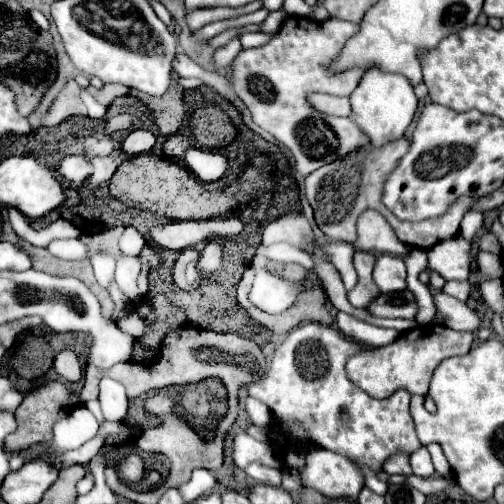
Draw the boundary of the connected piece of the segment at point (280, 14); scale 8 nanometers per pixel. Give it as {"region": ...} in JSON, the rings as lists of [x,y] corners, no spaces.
{"region":[[[283,9],[270,12],[263,24],[260,25],[260,31],[276,33],[287,17],[288,14]]]}

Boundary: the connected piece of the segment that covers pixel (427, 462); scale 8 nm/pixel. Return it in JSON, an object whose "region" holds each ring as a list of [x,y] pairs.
{"region":[[[424,446],[410,454],[410,466],[412,466],[412,472],[416,476],[424,476],[424,478],[434,476],[434,466],[432,466],[430,454],[428,454],[428,450]]]}

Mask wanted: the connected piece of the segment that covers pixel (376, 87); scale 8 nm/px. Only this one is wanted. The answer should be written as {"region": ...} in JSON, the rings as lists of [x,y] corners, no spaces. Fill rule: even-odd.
{"region":[[[368,70],[362,76],[358,88],[350,96],[350,104],[352,104],[350,120],[370,138],[372,146],[376,148],[404,136],[418,108],[418,100],[414,96],[410,82],[400,74],[384,74],[380,70]]]}

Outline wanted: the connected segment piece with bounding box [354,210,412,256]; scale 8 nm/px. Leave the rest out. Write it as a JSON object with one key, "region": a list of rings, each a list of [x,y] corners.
{"region":[[[366,210],[358,218],[358,240],[354,244],[358,250],[368,250],[368,252],[386,252],[386,254],[408,254],[412,248],[408,244],[402,244],[384,216],[376,214],[374,210]]]}

